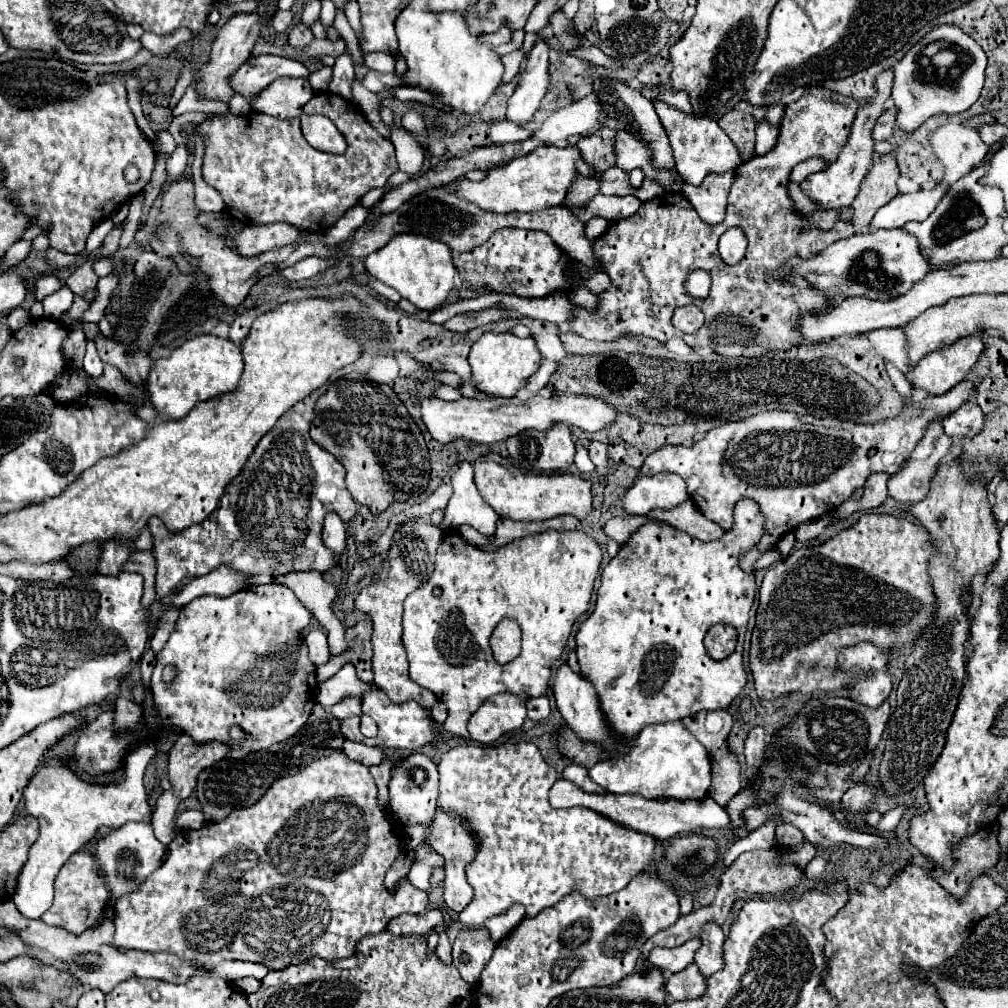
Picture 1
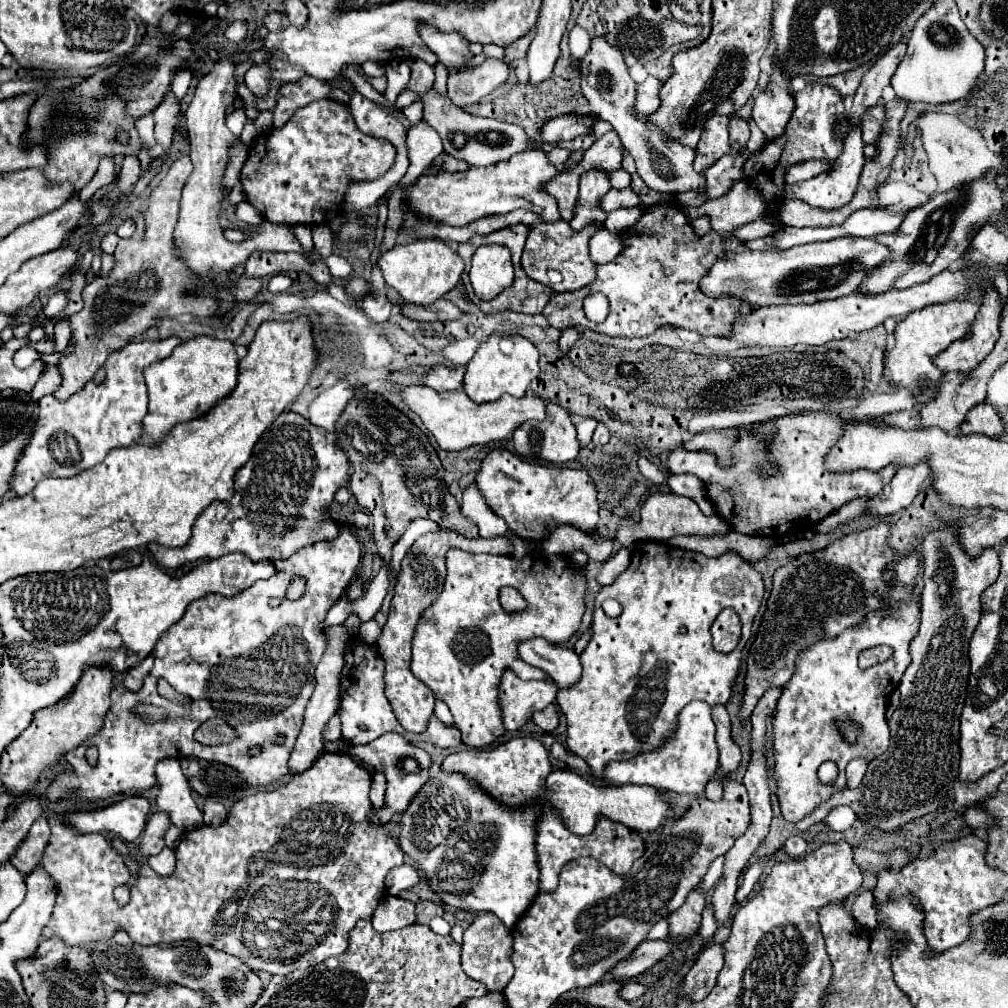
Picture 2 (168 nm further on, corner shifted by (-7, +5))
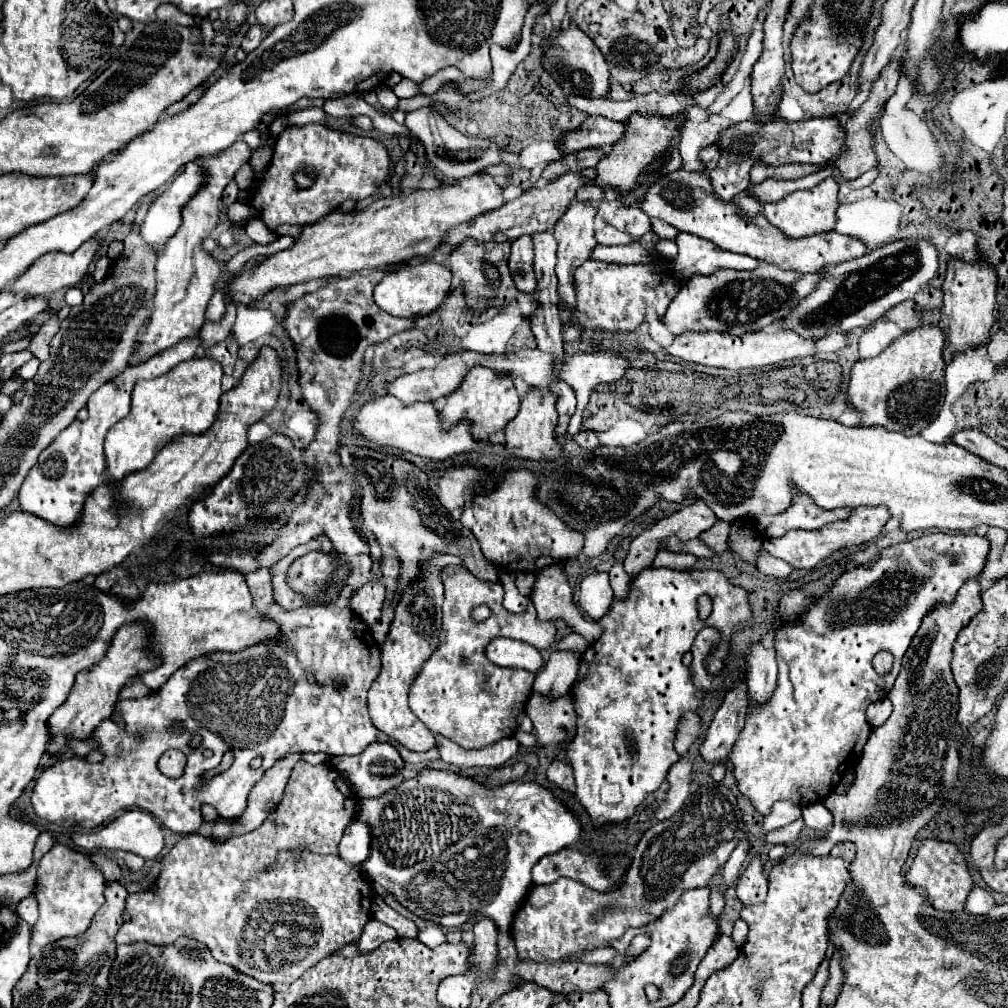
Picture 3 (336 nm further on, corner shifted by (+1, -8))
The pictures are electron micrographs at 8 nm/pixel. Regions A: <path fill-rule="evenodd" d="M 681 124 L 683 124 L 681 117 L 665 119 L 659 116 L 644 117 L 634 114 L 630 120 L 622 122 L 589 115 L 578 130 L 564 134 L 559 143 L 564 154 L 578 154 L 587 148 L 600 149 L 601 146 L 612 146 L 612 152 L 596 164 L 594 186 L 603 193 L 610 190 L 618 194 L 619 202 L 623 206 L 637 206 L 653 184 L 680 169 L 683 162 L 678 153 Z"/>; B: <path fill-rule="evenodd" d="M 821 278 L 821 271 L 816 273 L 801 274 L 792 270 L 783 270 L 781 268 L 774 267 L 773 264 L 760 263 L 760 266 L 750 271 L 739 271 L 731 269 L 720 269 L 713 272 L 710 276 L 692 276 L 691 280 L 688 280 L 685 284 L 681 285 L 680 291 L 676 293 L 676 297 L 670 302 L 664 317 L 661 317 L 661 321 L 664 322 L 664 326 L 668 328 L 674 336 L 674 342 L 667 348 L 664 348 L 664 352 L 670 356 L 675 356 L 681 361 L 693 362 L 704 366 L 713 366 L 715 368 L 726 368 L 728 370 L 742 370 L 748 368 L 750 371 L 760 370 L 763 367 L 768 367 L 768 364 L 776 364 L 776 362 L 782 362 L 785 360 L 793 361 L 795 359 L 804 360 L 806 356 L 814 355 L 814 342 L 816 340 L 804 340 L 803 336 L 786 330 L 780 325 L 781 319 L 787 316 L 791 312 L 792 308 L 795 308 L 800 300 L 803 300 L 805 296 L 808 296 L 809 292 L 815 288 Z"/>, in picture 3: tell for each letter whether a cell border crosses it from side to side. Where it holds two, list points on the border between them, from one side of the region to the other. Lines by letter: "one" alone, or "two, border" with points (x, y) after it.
A: two, border (627, 122), (623, 138), (612, 146)
B: two, border (778, 323), (737, 335), (725, 331), (685, 331), (676, 336)

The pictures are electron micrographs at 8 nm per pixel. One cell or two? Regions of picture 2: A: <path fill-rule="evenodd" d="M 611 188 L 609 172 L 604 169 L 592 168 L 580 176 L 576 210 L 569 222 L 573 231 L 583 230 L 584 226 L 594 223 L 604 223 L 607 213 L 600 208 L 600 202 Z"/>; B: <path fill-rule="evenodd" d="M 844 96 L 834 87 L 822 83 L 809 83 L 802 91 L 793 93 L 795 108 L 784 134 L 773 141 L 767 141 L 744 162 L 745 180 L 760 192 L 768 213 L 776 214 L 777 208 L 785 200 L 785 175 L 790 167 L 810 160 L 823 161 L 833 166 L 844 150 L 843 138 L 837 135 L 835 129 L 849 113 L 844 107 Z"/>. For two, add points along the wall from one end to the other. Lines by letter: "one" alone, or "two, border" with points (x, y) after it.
A: one
B: one

